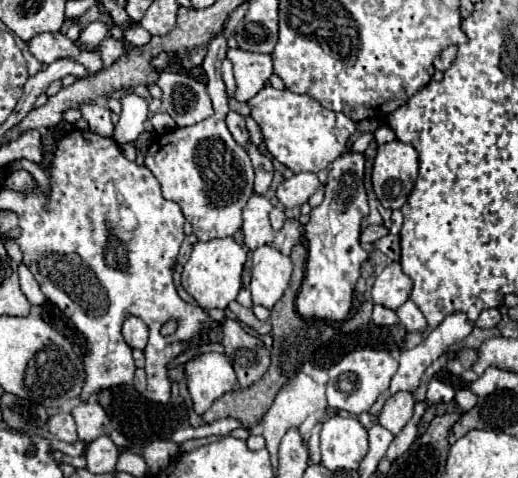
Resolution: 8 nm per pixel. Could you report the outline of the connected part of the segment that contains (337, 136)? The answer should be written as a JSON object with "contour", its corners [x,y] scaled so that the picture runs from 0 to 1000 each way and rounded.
{"contour":[[[510,180],[479,218],[486,247],[506,268],[517,318],[568,360],[618,360],[633,351],[633,343],[668,318],[668,293],[687,272],[687,259],[672,243],[629,230],[598,201],[579,201],[560,188],[541,192]]]}

